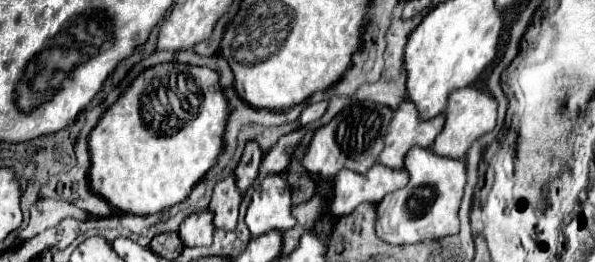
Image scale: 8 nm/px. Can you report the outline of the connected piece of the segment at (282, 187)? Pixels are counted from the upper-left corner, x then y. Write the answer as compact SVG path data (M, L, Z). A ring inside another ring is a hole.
M267 174L261 186L255 190L253 200L245 214L245 224L253 236L261 236L269 230L289 230L295 226L291 214L293 188L283 174Z

